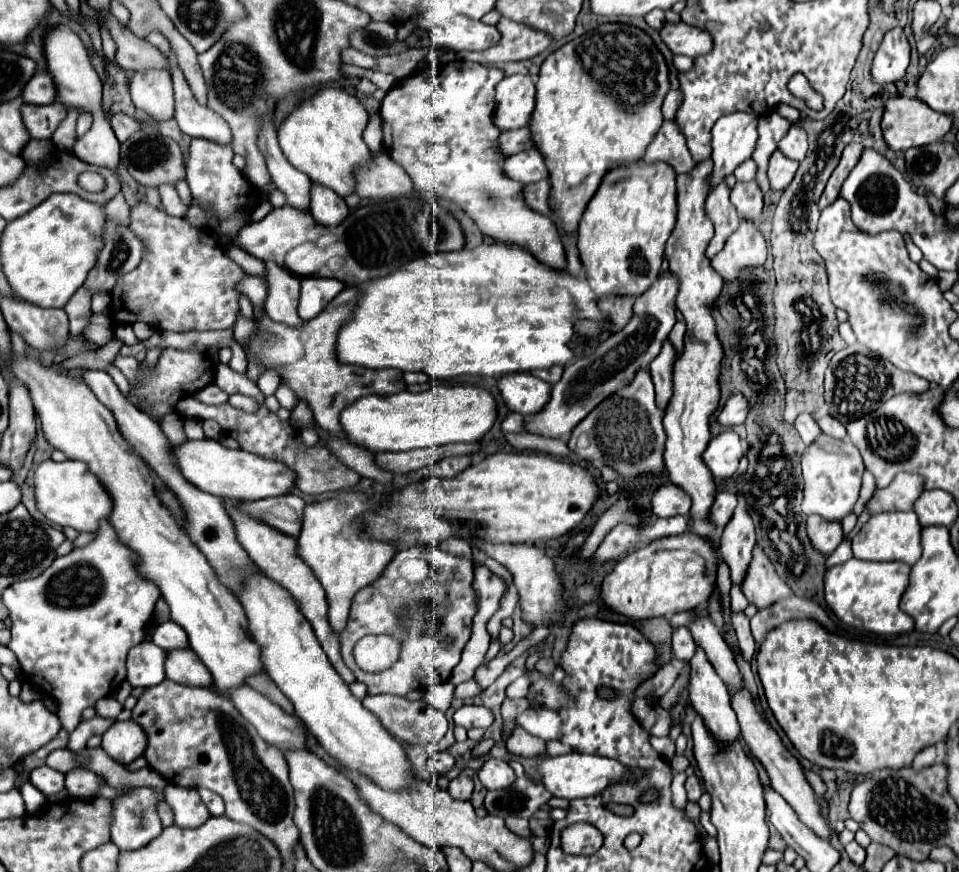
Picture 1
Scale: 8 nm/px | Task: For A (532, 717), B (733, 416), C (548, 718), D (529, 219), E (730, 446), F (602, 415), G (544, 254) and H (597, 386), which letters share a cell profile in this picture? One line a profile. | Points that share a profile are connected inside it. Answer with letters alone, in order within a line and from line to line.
A C
B
D G
E
F
H

